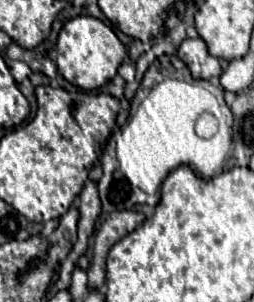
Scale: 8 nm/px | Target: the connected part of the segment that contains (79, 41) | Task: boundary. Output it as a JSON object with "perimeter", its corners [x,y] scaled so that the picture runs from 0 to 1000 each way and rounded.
{"perimeter":[[[366,53],[280,60],[224,126],[224,225],[232,245],[303,291],[382,298],[413,285],[476,219],[492,192],[492,152],[453,119],[453,106]]]}

